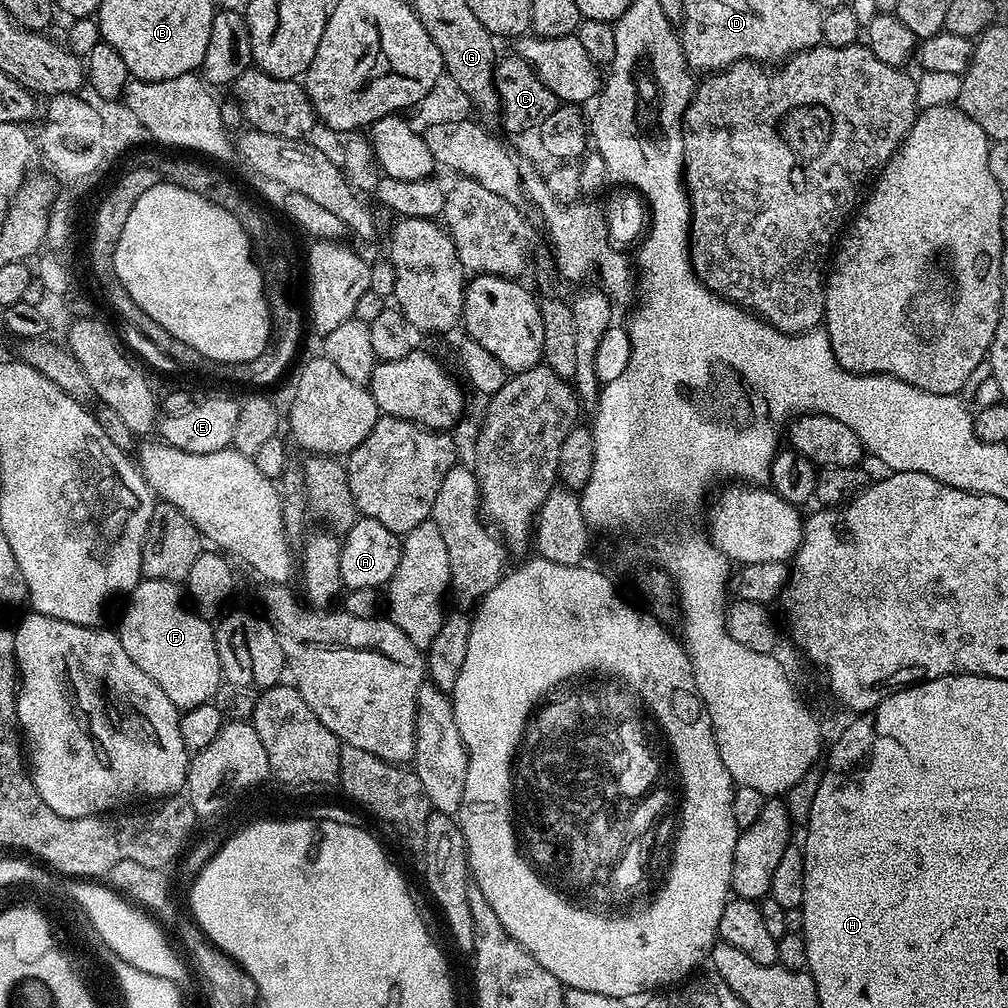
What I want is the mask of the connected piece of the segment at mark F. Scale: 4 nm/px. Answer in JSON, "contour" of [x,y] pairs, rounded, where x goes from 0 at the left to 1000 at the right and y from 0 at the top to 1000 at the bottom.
{"contour":[[[140,574],[126,595],[117,630],[129,657],[148,671],[175,702],[186,704],[207,697],[220,678],[211,620],[188,602],[180,580],[173,577]]]}

